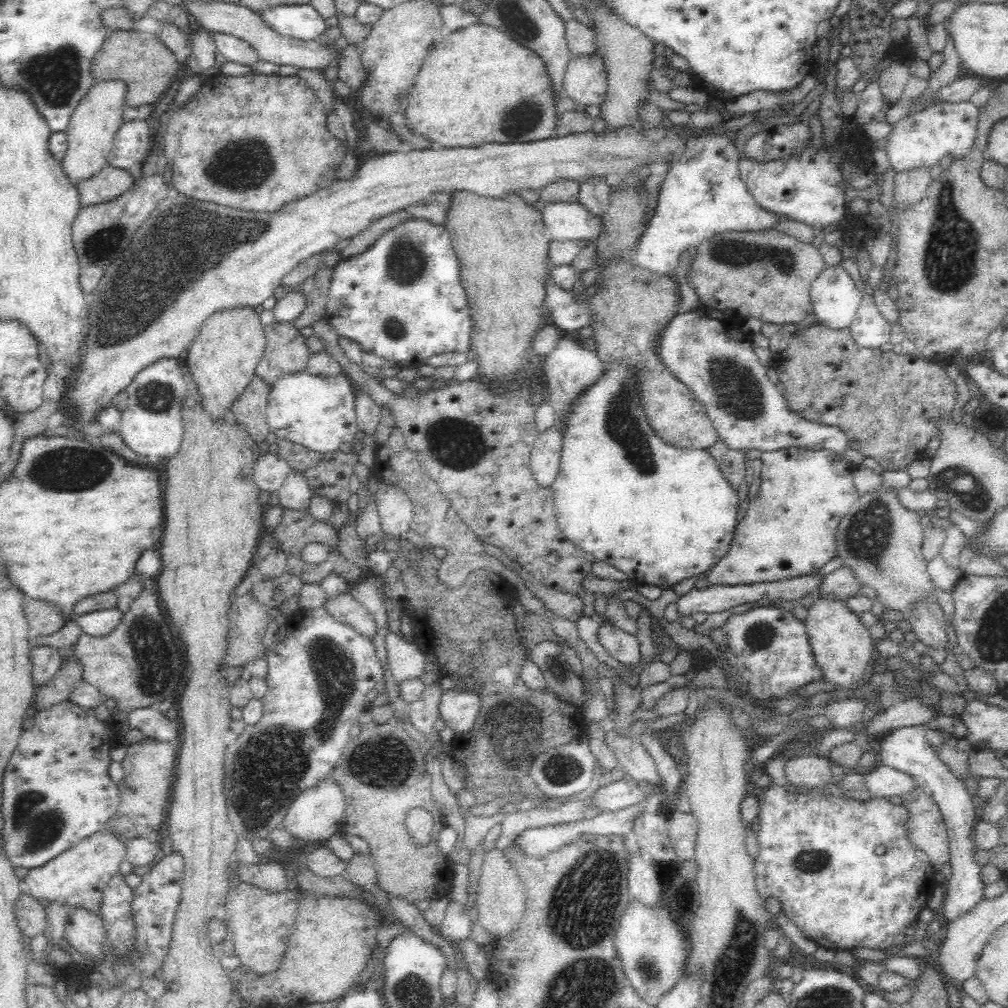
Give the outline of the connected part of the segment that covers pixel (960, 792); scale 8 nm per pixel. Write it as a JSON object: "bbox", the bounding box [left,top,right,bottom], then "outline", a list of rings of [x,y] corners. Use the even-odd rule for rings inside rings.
{"bbox":[878,713,985,923],"outline":[[[940,713],[928,723],[898,728],[888,736],[884,736],[882,748],[878,752],[878,761],[898,772],[910,774],[917,786],[929,793],[929,797],[940,809],[940,815],[942,815],[942,821],[944,821],[950,839],[952,875],[948,882],[945,899],[938,913],[943,922],[950,923],[954,922],[956,918],[962,918],[964,914],[968,914],[969,910],[972,910],[980,902],[985,885],[979,877],[981,867],[977,865],[974,858],[976,848],[971,837],[975,826],[975,796],[968,794],[965,783],[952,773],[952,769],[940,760],[937,752],[927,743],[925,736],[927,730],[930,729],[956,739],[966,736],[966,728],[964,728],[962,721],[956,717]]]}

